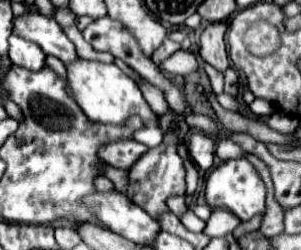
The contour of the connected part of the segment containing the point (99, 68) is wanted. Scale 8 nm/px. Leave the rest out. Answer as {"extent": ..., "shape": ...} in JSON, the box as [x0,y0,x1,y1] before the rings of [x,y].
{"extent":[67,58,163,148],"shape":[[[77,58],[71,66],[67,66],[67,80],[69,80],[69,88],[71,88],[71,94],[73,94],[75,102],[81,106],[81,110],[87,114],[89,120],[119,126],[129,116],[137,114],[137,116],[143,118],[145,128],[135,132],[135,140],[145,144],[147,148],[155,148],[155,146],[161,144],[163,130],[159,126],[157,116],[149,108],[149,104],[143,98],[137,84],[117,64],[103,64],[103,62],[95,62],[95,60]]]}

